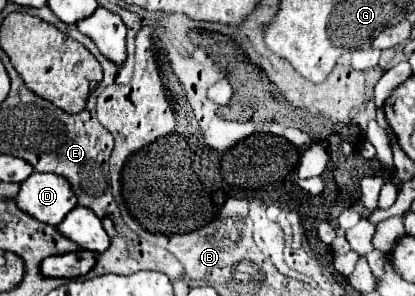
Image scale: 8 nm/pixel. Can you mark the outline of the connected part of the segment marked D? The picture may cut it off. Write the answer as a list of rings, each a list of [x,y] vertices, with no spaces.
[[[32,173],[16,199],[22,211],[48,225],[58,225],[78,203],[70,183],[56,173]]]

